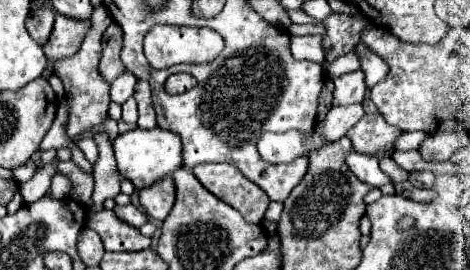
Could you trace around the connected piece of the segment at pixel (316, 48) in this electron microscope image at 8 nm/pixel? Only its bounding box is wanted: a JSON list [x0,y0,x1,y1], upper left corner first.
[291,35,326,64]

